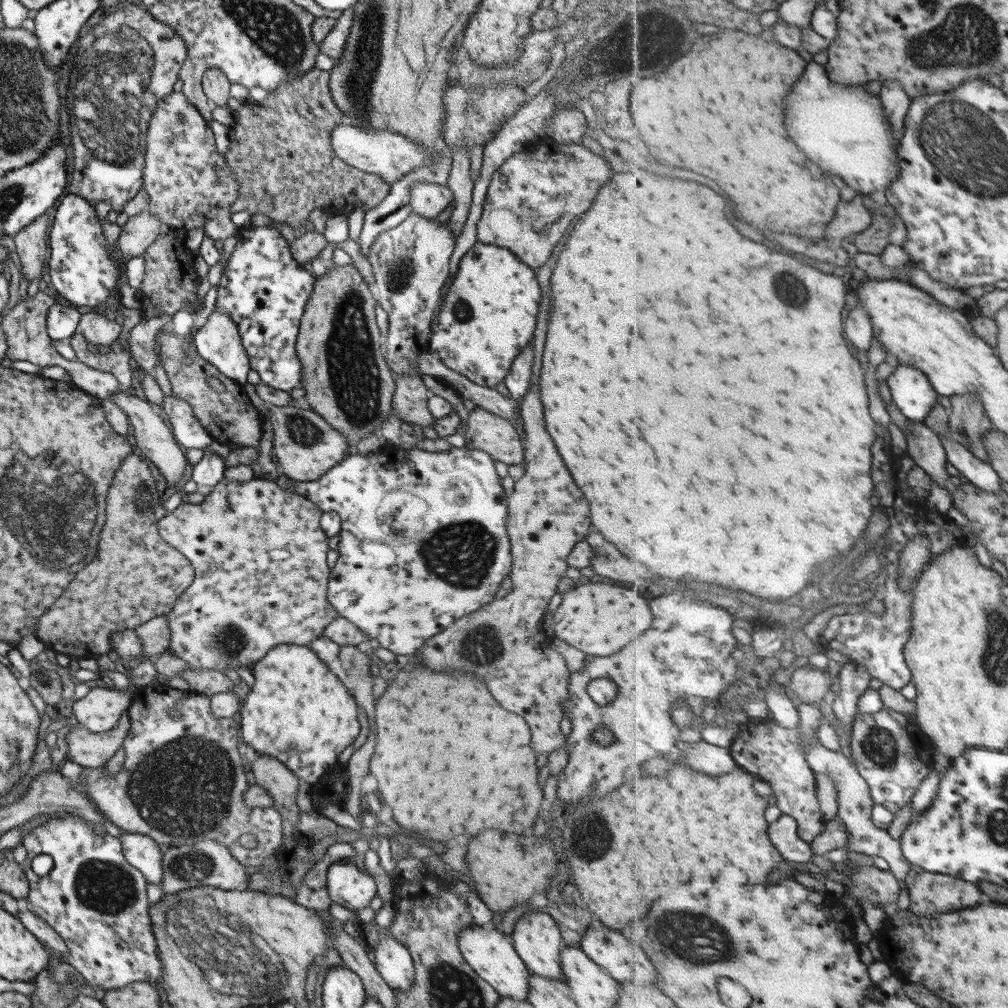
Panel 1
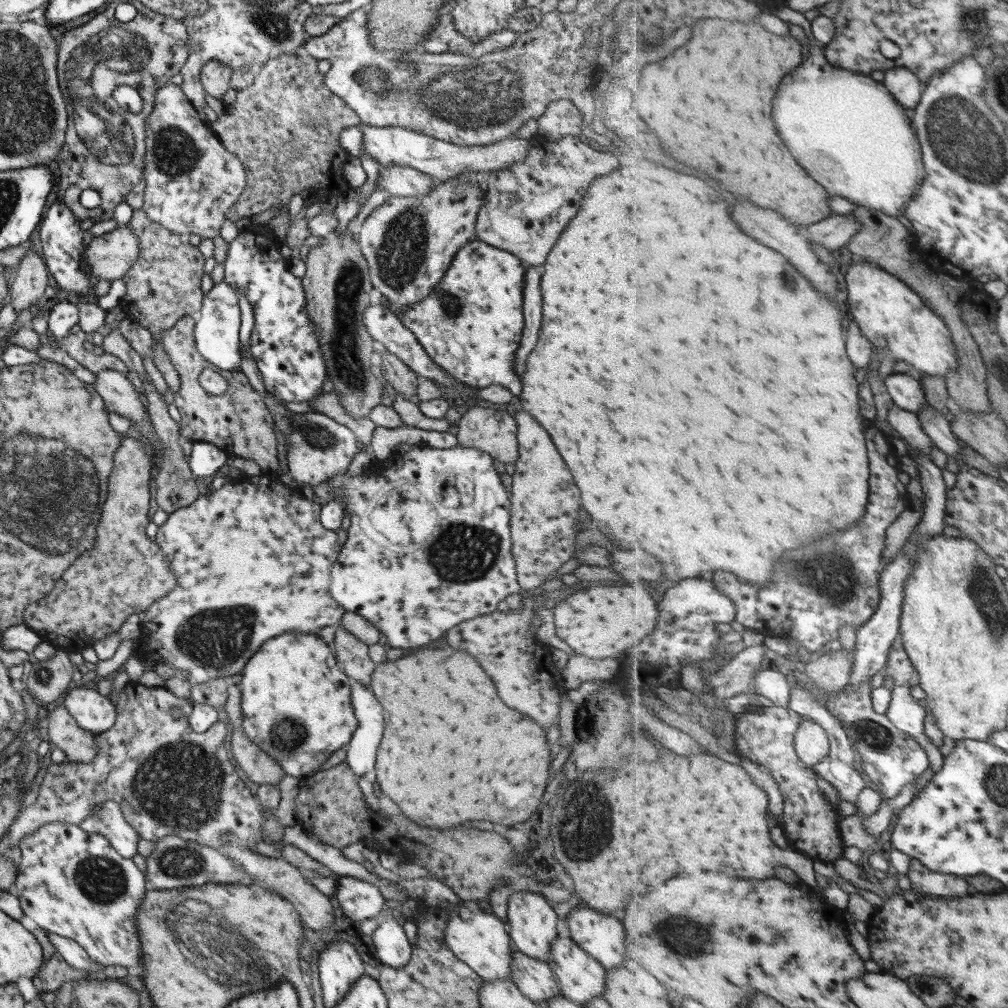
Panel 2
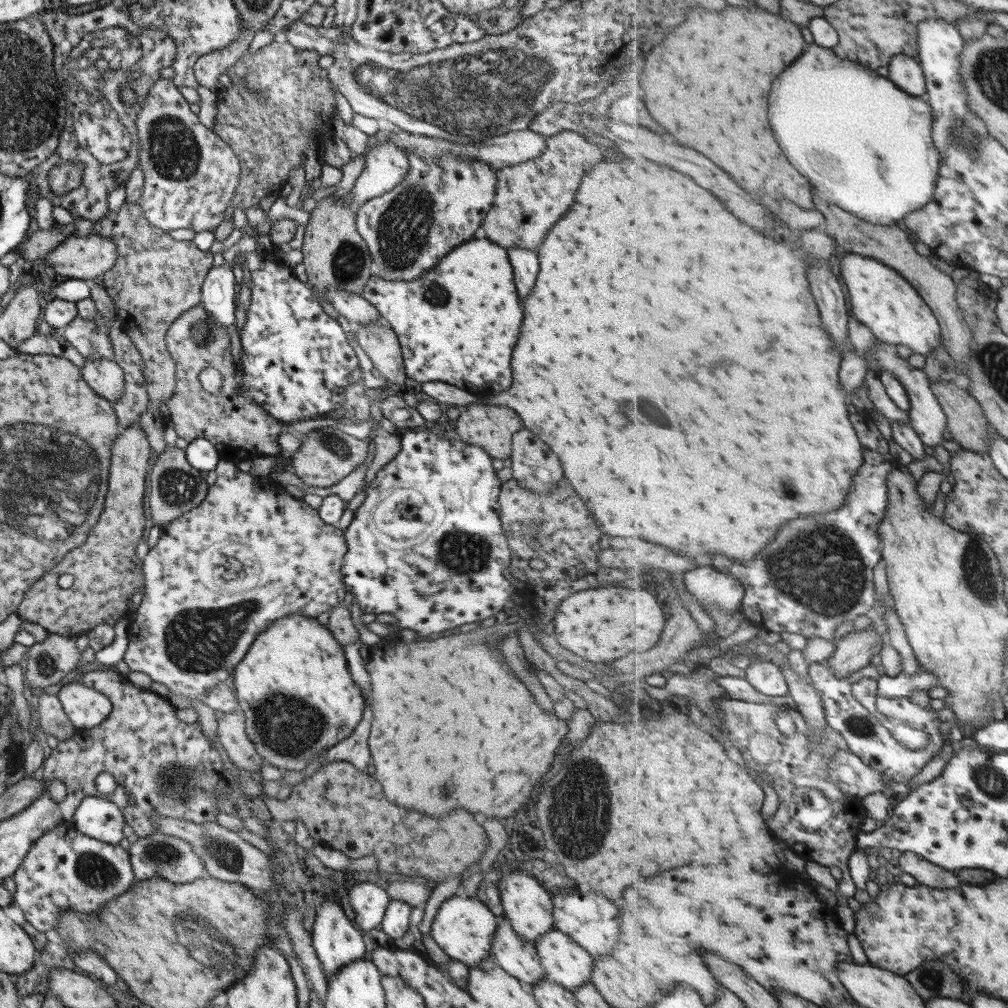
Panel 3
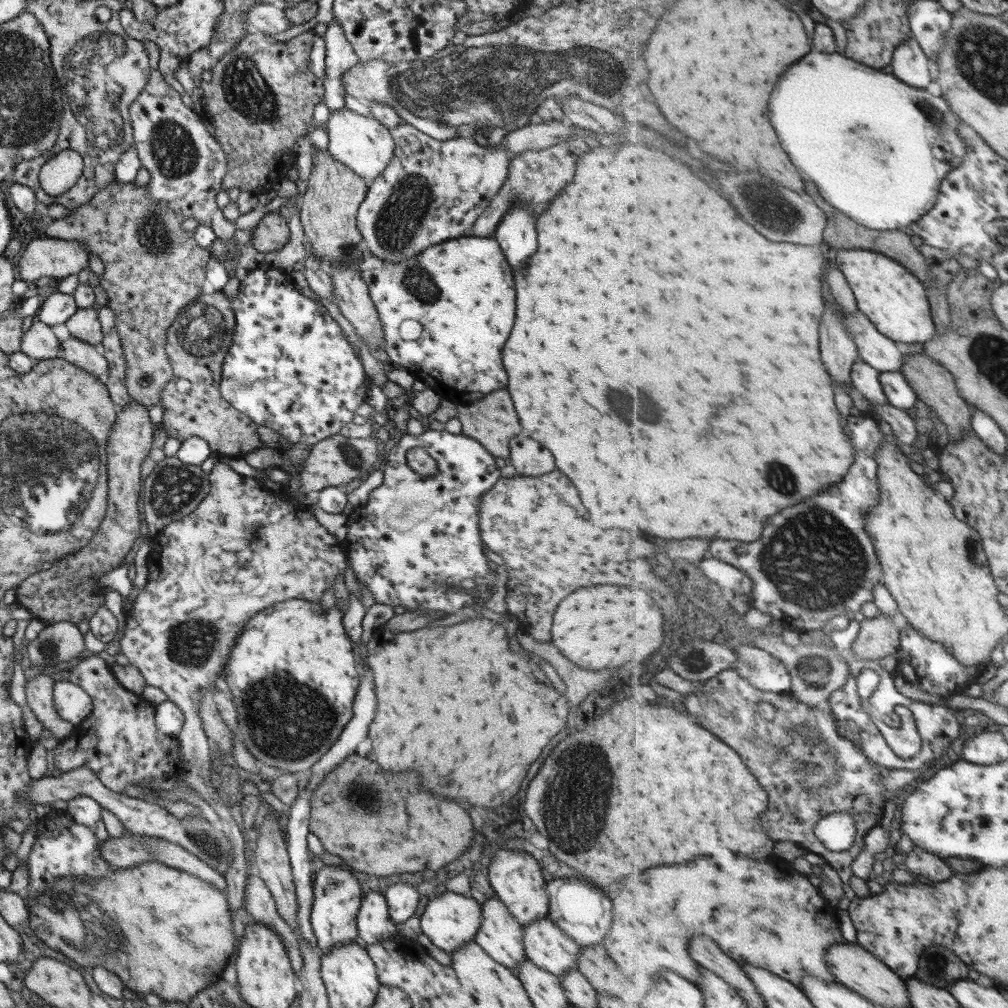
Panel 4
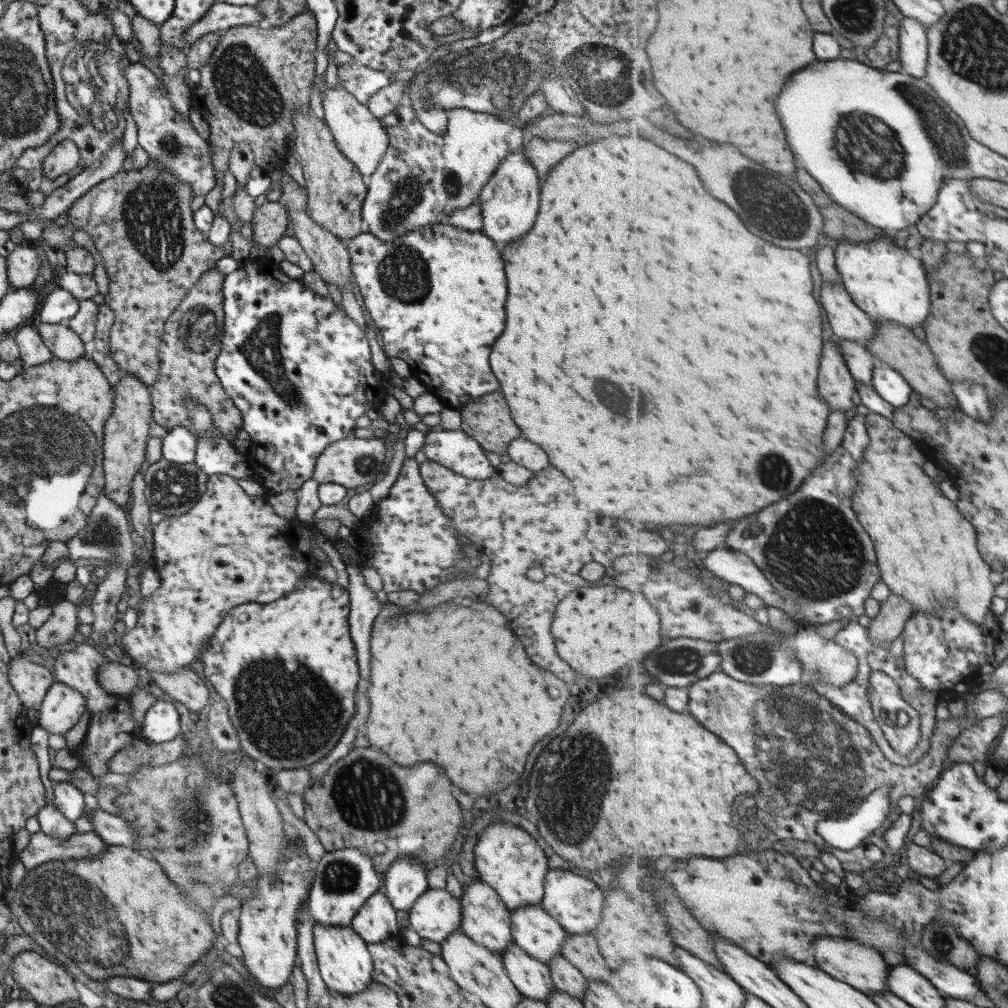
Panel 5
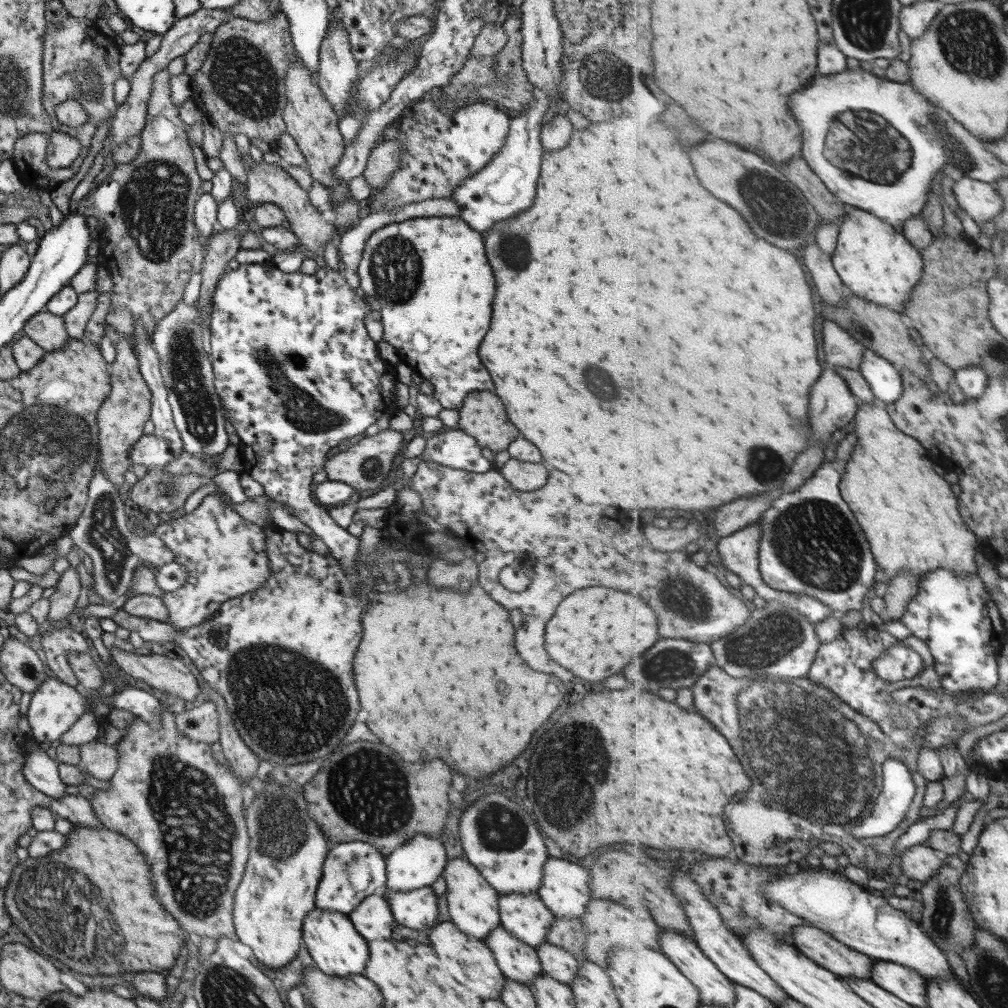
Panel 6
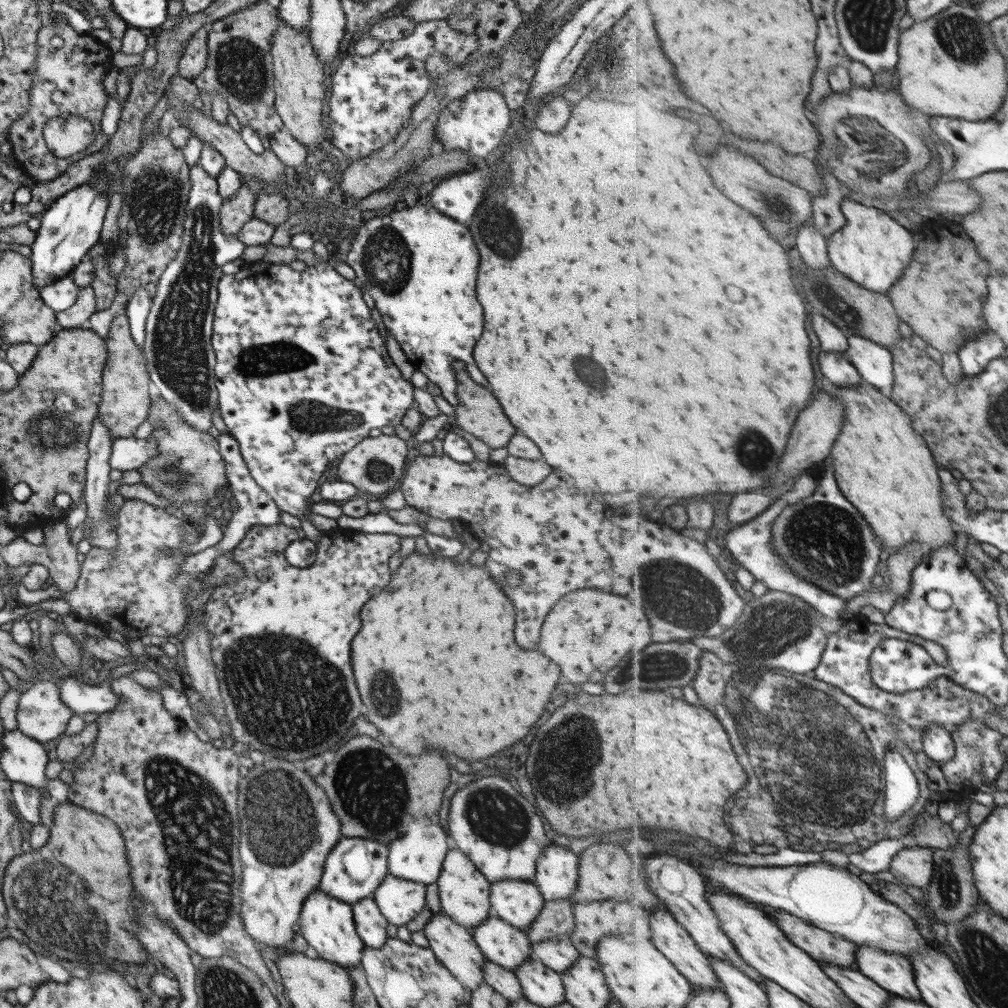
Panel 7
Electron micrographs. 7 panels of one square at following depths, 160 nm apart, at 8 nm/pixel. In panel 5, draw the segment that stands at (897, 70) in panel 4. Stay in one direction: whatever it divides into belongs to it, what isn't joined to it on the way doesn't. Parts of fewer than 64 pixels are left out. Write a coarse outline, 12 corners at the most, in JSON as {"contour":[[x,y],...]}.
{"contour":[[903,17],[902,72],[927,81],[928,28]]}

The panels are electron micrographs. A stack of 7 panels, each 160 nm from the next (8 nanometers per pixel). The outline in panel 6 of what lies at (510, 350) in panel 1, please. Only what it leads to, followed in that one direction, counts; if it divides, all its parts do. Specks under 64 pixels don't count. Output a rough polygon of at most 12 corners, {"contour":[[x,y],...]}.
{"contour":[[461,217],[374,230],[356,266],[382,340],[458,410],[493,272]]}

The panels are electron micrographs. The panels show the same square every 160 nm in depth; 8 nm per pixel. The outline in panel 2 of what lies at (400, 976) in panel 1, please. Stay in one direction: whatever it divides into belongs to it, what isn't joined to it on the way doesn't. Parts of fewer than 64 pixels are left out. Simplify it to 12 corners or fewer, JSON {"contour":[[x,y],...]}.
{"contour":[[397,916],[369,938],[382,966],[398,969],[413,950]]}

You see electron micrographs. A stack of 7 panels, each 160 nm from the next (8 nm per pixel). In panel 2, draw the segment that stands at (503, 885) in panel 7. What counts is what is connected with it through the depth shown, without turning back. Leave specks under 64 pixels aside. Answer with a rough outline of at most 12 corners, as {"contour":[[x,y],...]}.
{"contour":[[570,937],[546,963],[560,994],[583,1006],[603,997],[604,968]]}

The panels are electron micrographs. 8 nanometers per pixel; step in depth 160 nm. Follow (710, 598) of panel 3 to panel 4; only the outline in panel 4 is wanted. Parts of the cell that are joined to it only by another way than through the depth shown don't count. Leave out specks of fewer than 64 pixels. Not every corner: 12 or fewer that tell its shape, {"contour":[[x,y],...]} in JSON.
{"contour":[[711,558],[698,571],[737,594],[749,596],[756,585],[745,572]]}

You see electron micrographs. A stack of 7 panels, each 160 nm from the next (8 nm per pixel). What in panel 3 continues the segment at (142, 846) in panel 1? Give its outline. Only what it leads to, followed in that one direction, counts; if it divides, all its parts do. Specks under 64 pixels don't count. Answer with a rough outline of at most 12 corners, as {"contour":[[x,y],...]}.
{"contour":[[82,798],[72,814],[75,830],[117,845],[123,817],[117,805]]}

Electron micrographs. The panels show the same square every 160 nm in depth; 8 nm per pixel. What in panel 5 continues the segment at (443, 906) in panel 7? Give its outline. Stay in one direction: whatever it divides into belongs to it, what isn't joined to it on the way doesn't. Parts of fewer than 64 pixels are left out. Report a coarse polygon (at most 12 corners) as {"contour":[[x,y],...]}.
{"contour":[[481,879],[463,885],[459,931],[492,953],[513,943],[510,911]]}

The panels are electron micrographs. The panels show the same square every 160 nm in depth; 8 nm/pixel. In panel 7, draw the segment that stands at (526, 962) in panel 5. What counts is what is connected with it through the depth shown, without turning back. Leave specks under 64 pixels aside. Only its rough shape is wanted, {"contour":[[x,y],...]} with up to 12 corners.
{"contour":[[490,913],[470,936],[513,971],[532,957],[523,931]]}

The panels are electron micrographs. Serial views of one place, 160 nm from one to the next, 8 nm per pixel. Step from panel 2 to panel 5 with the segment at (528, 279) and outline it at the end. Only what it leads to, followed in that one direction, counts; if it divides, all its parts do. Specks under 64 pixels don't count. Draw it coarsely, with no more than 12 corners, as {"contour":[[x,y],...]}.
{"contour":[[522,149],[480,188],[481,232],[517,240],[537,214],[539,176]]}

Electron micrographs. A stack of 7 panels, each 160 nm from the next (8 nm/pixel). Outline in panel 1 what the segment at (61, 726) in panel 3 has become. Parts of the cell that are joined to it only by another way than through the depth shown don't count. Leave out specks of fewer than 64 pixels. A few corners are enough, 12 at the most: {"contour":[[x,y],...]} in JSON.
{"contour":[[126,710],[117,724],[94,733],[71,721],[65,758],[90,769],[121,746]]}

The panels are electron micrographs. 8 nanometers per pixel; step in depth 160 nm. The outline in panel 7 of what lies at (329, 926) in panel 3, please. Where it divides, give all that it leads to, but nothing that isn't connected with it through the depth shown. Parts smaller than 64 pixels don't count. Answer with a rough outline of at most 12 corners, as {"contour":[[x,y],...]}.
{"contour":[[341,836],[317,888],[347,904],[371,897],[388,847]]}

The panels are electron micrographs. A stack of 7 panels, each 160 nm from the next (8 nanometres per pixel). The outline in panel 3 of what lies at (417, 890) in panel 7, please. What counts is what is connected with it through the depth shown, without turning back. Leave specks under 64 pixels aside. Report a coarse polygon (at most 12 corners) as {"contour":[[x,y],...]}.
{"contour":[[457,893],[430,936],[467,967],[490,958],[497,926],[481,901]]}

